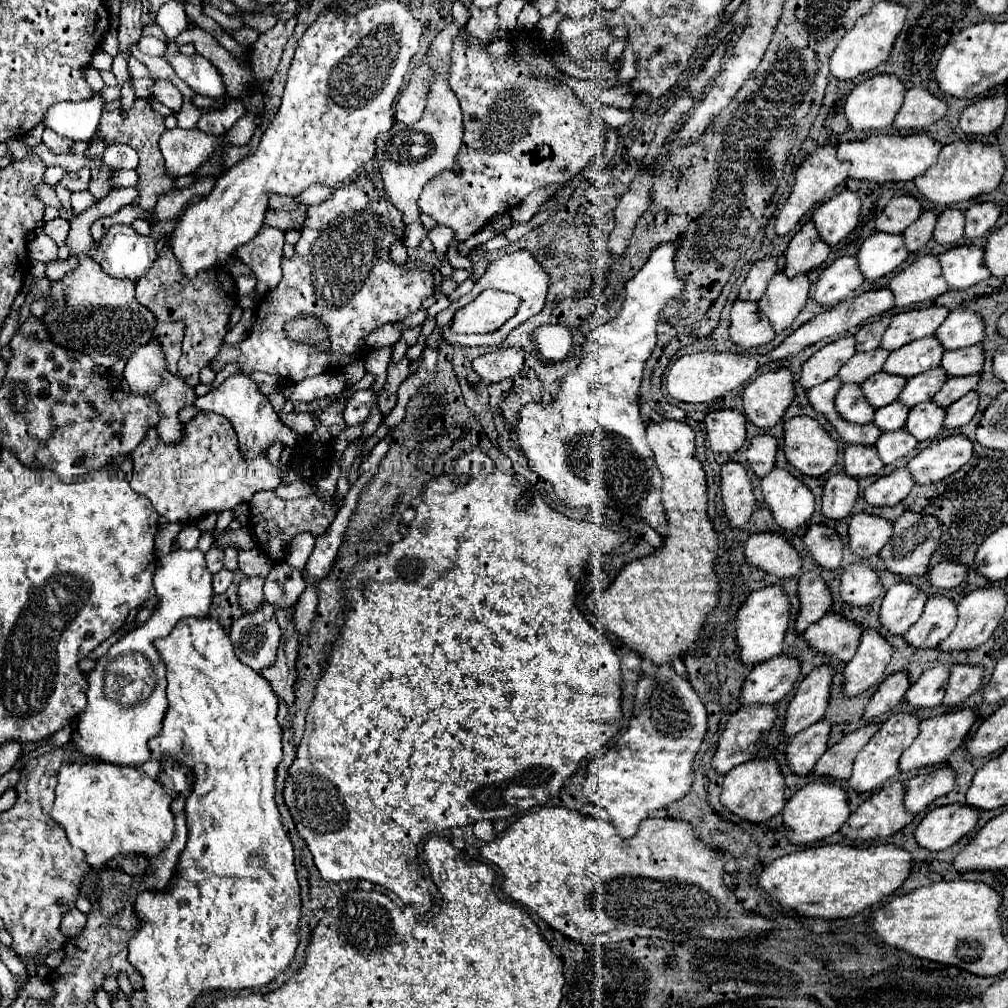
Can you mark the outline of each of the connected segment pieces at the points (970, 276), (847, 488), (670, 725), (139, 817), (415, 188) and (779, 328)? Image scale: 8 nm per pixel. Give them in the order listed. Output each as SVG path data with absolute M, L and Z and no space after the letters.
M962 245L952 247L938 255L942 265L942 275L950 289L970 289L990 277L984 265L984 253L980 247Z
M844 473L832 475L822 491L822 515L832 521L840 521L852 513L858 499L858 481Z
M670 663L656 665L654 675L642 673L636 683L636 699L634 713L630 717L628 729L618 737L616 745L610 747L604 755L594 759L586 771L588 787L592 789L590 801L598 807L604 807L610 815L610 823L614 825L620 837L632 837L638 829L638 823L648 817L650 811L664 809L672 801L678 801L690 791L692 785L692 759L704 739L706 733L706 707L692 687L692 683L678 675Z
M62 763L56 773L56 801L52 807L52 819L66 831L66 837L76 849L86 853L86 861L92 867L104 867L116 855L156 855L162 853L174 835L174 815L170 811L172 791L150 779L144 771L132 765L114 763Z
M450 23L444 31L438 33L438 37L430 43L428 53L424 55L424 63L434 71L428 93L426 93L426 107L422 117L414 125L396 123L390 131L380 133L376 139L376 161L378 161L378 177L382 181L382 189L388 197L388 201L404 215L404 237L402 243L408 249L416 249L422 239L426 239L428 231L424 229L420 221L420 209L418 209L418 195L422 193L422 187L440 171L454 167L454 157L462 147L464 127L462 127L462 111L458 105L458 99L454 91L450 91L448 75L450 75L450 51L452 41L458 35L460 27L456 23Z
M776 273L770 279L766 293L758 301L758 311L768 317L774 333L782 333L792 325L796 315L806 305L808 289L808 277L788 279L784 273Z

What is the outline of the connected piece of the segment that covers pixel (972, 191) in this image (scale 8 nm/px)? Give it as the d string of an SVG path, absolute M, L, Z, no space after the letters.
M954 141L944 145L936 165L932 165L922 177L914 179L922 197L938 207L954 207L958 203L970 201L982 193L994 191L1004 175L1004 159L998 147L976 143L976 141Z

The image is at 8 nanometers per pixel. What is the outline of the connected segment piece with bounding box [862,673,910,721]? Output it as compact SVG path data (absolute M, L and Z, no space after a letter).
M894 673L890 675L888 679L884 679L878 687L878 691L870 697L866 709L864 709L864 719L870 721L878 715L884 715L888 711L892 711L900 699L904 697L904 693L908 691L910 687L910 681L908 681L908 675L906 673Z

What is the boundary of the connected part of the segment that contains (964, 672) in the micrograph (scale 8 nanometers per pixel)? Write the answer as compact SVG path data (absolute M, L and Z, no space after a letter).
M952 665L942 705L958 707L980 687L980 681L982 681L982 667Z

